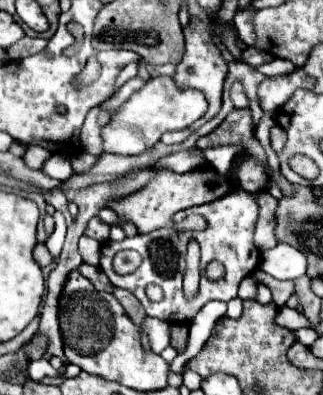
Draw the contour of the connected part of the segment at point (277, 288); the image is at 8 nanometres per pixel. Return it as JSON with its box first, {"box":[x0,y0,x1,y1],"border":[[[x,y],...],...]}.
{"box":[252,272,294,308],"border":[[[254,272],[252,278],[270,288],[270,292],[272,292],[272,302],[274,302],[278,308],[282,308],[282,306],[286,304],[286,300],[288,300],[288,298],[292,296],[292,292],[294,292],[294,282],[282,282],[282,280],[272,278],[270,274]]]}

